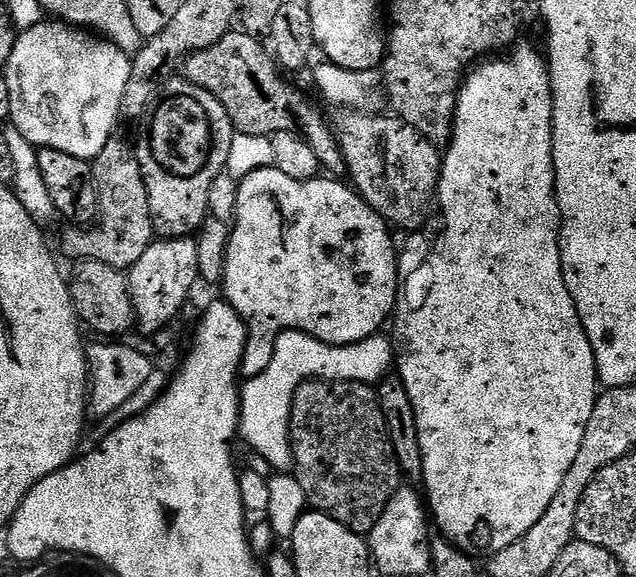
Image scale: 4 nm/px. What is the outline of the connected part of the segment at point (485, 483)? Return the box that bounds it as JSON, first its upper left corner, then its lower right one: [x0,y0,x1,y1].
[393,43,597,554]

